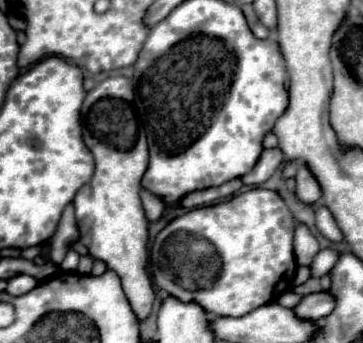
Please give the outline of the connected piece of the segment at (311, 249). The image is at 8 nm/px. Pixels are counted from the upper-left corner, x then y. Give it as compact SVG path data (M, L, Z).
M296 223L296 229L294 229L294 255L296 255L298 265L310 265L318 251L320 251L318 241L310 233L310 229L304 223Z

